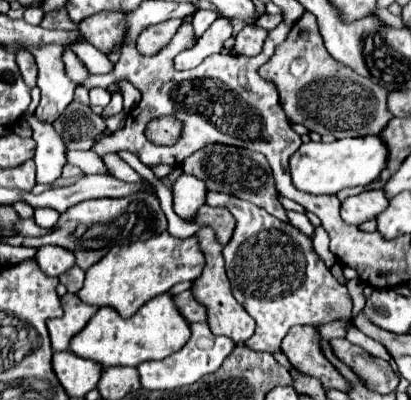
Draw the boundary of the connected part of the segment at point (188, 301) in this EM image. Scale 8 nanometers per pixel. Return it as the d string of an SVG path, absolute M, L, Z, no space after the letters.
M184 291L184 293L176 295L174 301L176 301L180 313L182 313L190 323L194 323L194 321L206 321L206 317L208 317L208 315L206 315L206 307L204 307L202 303L198 303L190 291Z

